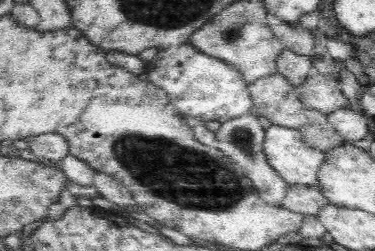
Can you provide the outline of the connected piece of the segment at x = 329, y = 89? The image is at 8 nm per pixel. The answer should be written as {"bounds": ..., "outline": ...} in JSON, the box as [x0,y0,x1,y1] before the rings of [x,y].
{"bounds":[297,72,349,115],"outline":[[[313,72],[297,87],[298,98],[306,109],[320,111],[328,115],[349,107],[349,100],[338,86],[337,76],[324,76]]]}

